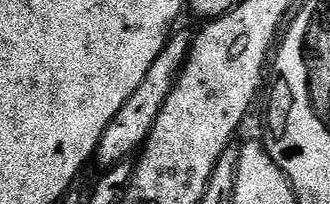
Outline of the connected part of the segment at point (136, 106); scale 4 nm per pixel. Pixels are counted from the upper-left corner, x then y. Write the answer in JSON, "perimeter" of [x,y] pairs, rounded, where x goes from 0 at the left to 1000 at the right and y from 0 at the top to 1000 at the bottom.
{"perimeter":[[[530,147],[503,196],[485,279],[473,279],[473,299],[461,299],[461,319],[448,338],[448,358],[436,358],[436,397],[424,397],[424,422],[400,451],[400,475],[388,475],[388,495],[376,495],[376,515],[364,515],[364,554],[352,554],[352,574],[339,574],[327,632],[303,672],[282,775],[288,804],[300,799],[300,824],[318,828],[355,799],[385,794],[442,696],[473,574],[485,574],[485,534],[497,534],[503,466],[527,422],[539,353],[548,348],[552,319],[564,299],[579,206],[579,157],[539,147]]]}

